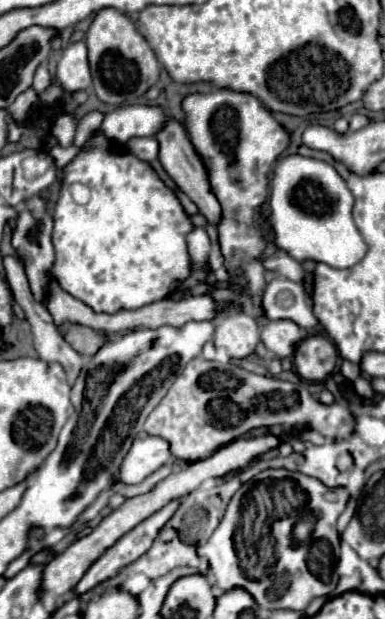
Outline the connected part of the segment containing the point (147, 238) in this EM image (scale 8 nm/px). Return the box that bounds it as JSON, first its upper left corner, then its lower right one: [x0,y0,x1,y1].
[52,132,192,314]

